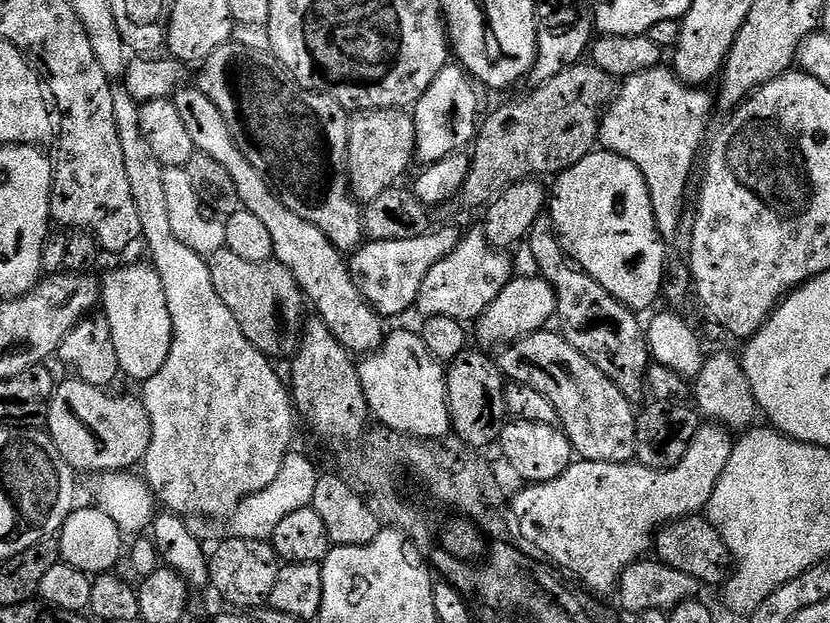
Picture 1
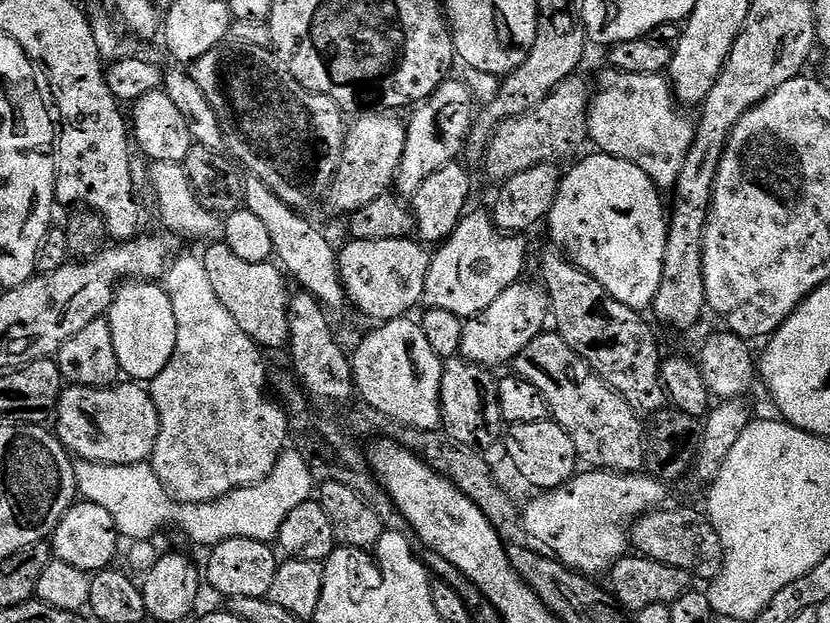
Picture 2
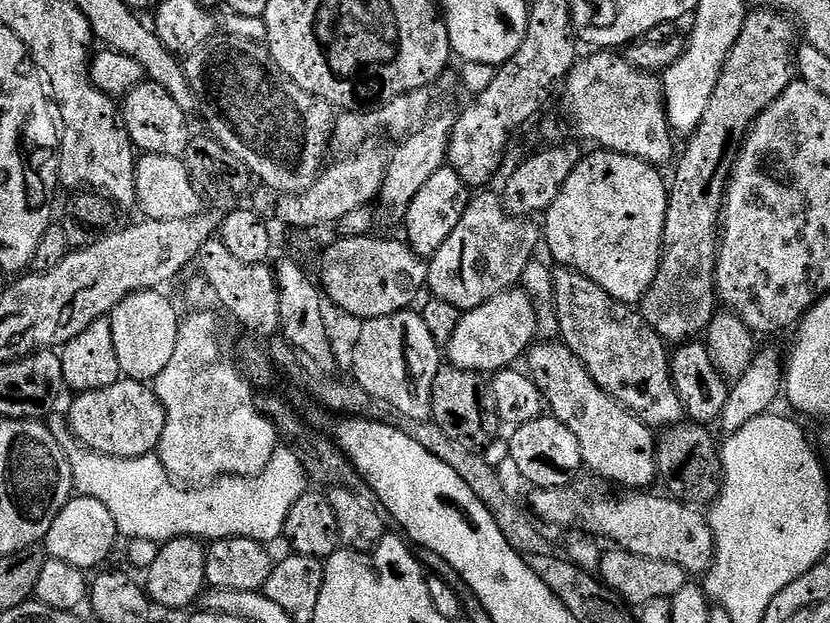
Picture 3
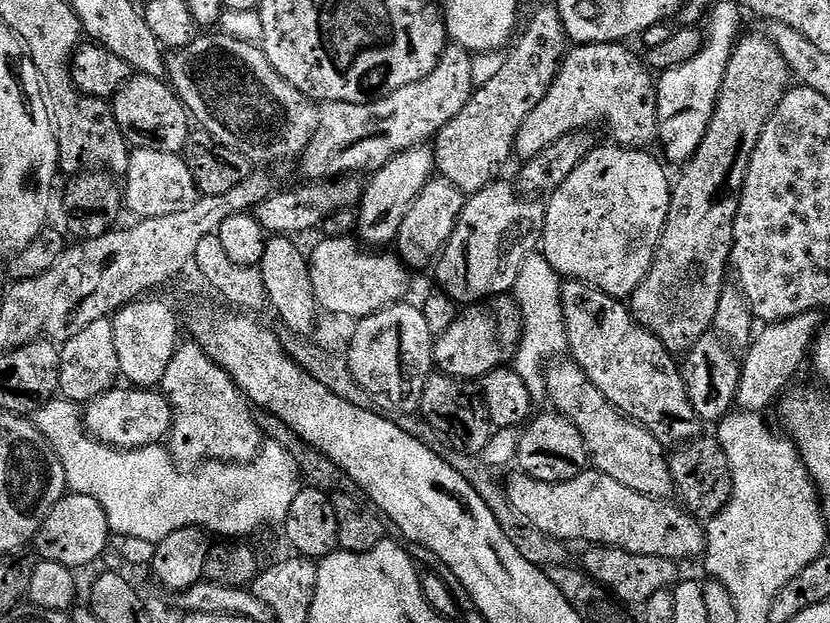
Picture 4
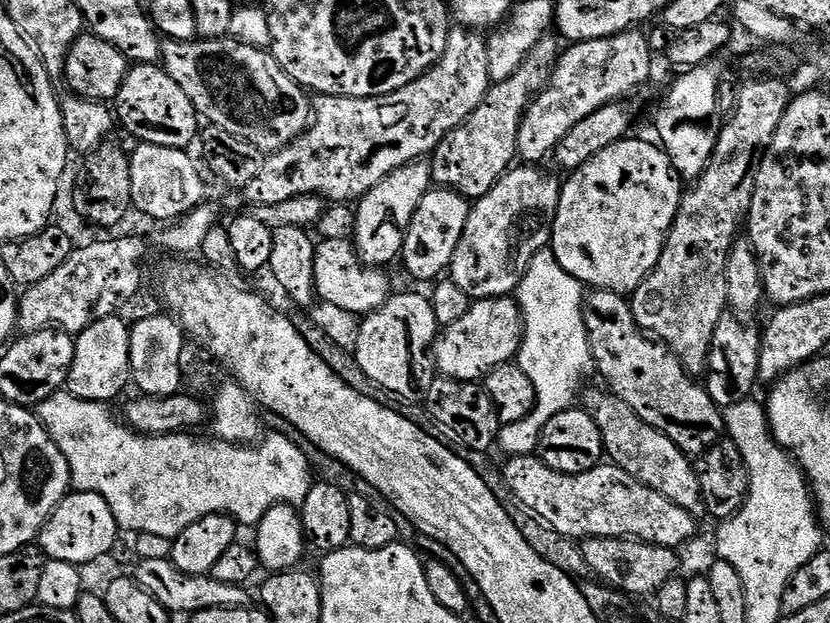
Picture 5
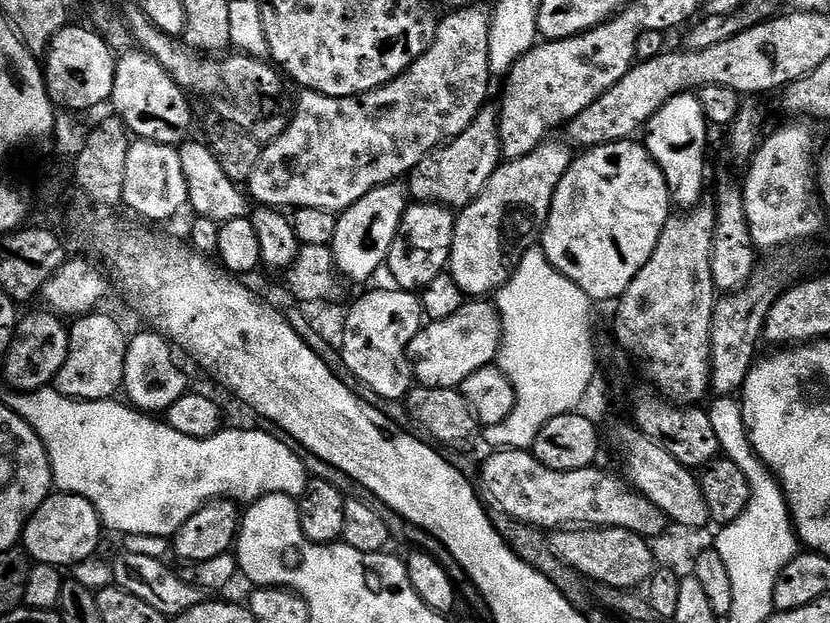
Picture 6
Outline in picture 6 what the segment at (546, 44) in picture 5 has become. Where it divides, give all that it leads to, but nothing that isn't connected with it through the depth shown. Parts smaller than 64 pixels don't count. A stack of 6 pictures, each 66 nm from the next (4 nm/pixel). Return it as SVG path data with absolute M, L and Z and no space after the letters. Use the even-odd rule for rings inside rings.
M486 106L462 134L434 149L410 173L406 180L408 195L422 204L443 204L445 208L464 210L482 194L501 163L500 121L497 113Z

